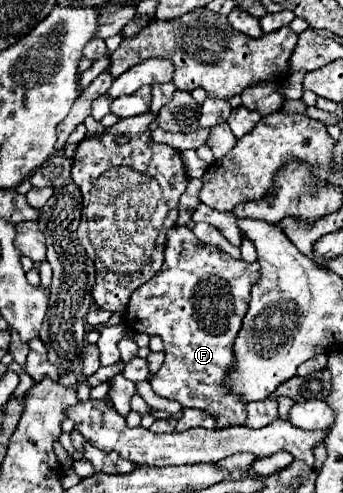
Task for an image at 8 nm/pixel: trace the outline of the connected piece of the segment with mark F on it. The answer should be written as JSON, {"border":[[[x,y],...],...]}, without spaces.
{"border":[[[187,226],[169,230],[161,270],[131,294],[123,320],[131,332],[157,334],[165,344],[165,362],[149,378],[157,396],[177,400],[183,408],[209,410],[221,416],[221,428],[245,424],[245,400],[229,396],[221,384],[233,362],[233,340],[247,314],[251,288],[257,280],[257,260],[249,264],[201,244]]]}

